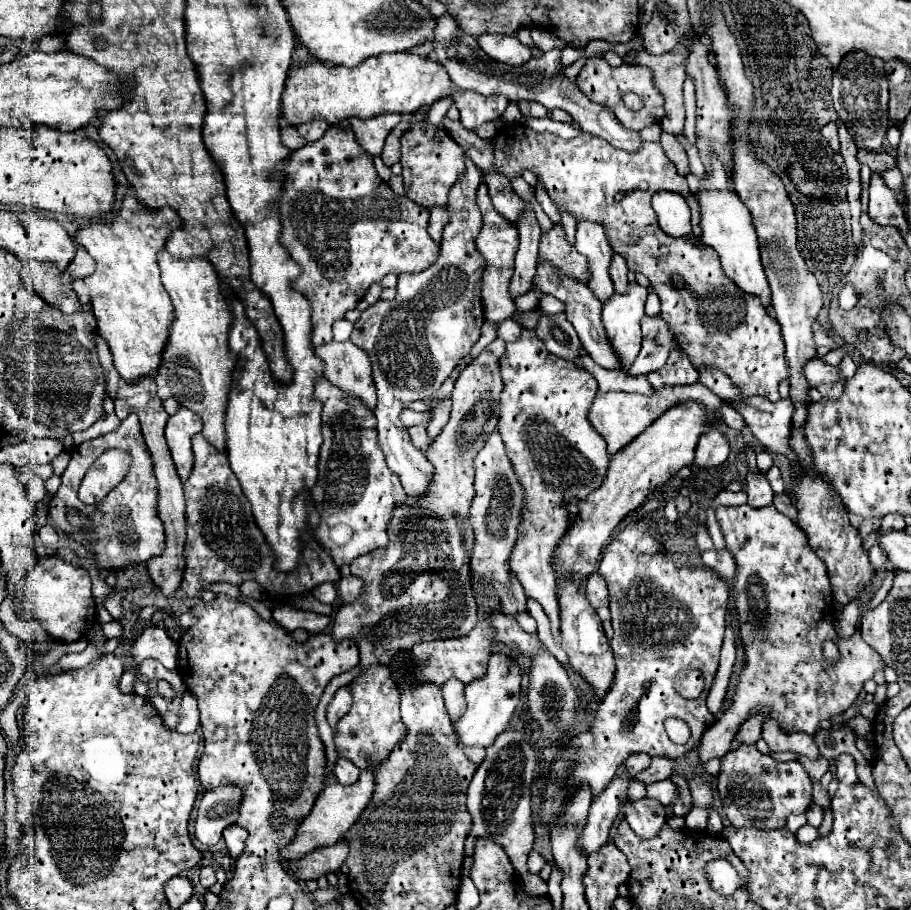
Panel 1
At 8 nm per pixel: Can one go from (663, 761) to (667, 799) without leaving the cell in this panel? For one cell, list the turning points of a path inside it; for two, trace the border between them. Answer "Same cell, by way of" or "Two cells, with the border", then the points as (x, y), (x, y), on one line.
Two cells, with the border (646, 785), (650, 785), (654, 782), (665, 780), (666, 778), (671, 777)

